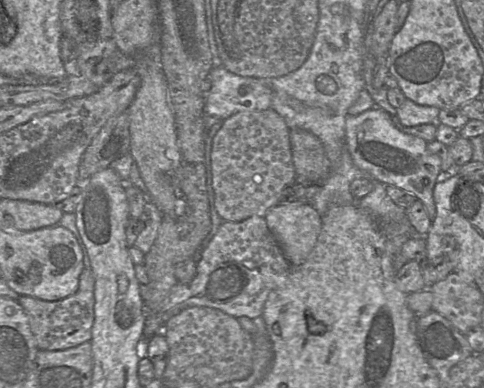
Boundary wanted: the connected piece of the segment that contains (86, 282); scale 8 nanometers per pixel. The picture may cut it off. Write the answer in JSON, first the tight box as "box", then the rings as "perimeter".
{"box":[16,268,94,350],"perimeter":[[[84,268],[79,277],[77,291],[56,301],[46,301],[28,295],[19,295],[16,300],[29,318],[31,331],[39,350],[65,350],[91,340],[94,323],[94,285],[91,269]]]}

